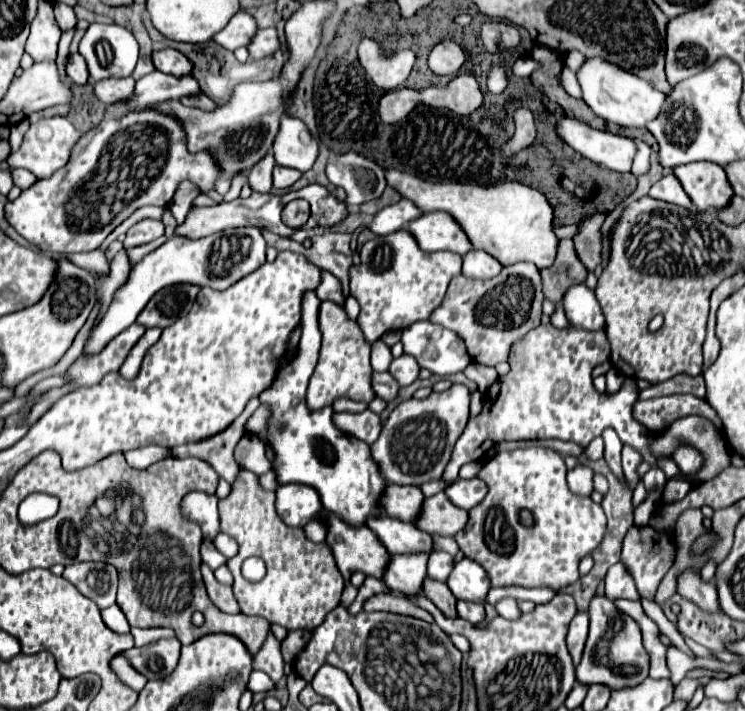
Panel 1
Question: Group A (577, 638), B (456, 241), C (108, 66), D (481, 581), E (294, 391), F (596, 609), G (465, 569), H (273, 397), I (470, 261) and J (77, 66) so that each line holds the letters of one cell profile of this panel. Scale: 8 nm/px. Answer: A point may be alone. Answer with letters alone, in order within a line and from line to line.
A
B
C
D G
E H
F
I
J

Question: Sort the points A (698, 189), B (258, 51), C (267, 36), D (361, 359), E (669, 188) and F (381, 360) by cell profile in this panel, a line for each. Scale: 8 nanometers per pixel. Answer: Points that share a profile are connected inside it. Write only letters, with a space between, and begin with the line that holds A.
A
B C
D
E
F

